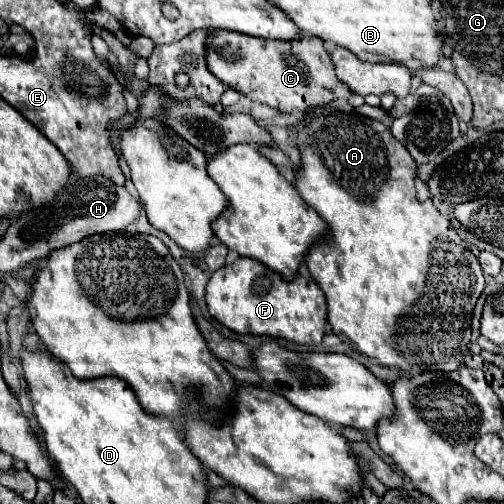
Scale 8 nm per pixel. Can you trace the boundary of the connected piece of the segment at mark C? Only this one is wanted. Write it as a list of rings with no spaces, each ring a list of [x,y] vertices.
[[[212,30],[206,38],[206,62],[208,70],[212,70],[220,82],[226,82],[226,86],[242,92],[250,100],[268,104],[280,112],[324,106],[336,98],[350,96],[350,88],[336,78],[332,60],[324,50],[322,40],[316,36],[266,40],[232,30]]]

